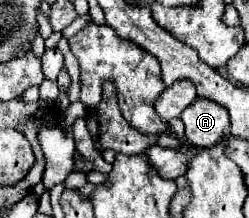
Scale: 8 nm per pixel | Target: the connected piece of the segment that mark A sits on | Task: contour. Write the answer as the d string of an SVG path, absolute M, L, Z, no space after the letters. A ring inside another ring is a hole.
M195 98L189 104L181 120L185 124L185 138L197 148L215 146L225 134L229 134L229 114L221 104L205 98Z

